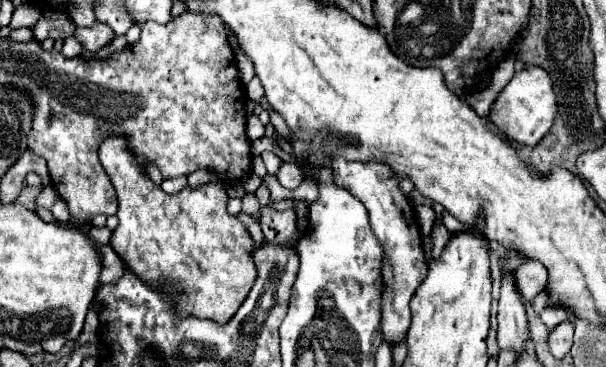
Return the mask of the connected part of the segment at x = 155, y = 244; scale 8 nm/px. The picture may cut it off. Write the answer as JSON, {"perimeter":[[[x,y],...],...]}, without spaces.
{"perimeter":[[[108,138],[100,146],[100,162],[112,180],[118,192],[118,226],[112,232],[112,248],[124,260],[126,268],[140,276],[142,282],[150,284],[158,292],[170,294],[174,302],[174,312],[180,318],[198,316],[206,320],[214,320],[218,324],[226,324],[236,308],[246,300],[254,280],[256,280],[256,264],[252,260],[254,240],[246,226],[226,212],[228,194],[222,184],[206,184],[200,188],[184,188],[178,194],[166,194],[158,188],[146,172],[136,164],[132,152],[126,148],[124,138]]]}

